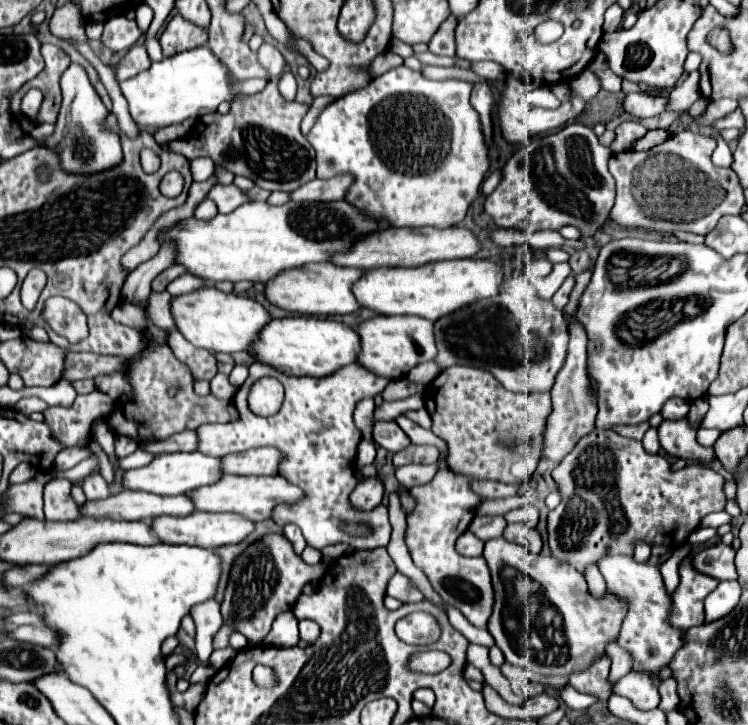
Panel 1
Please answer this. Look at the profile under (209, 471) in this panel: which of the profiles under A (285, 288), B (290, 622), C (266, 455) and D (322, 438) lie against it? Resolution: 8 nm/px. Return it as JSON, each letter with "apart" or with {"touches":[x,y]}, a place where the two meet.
{"A":"apart","B":"apart","C":{"touches":[220,466]},"D":{"touches":[206,454]}}

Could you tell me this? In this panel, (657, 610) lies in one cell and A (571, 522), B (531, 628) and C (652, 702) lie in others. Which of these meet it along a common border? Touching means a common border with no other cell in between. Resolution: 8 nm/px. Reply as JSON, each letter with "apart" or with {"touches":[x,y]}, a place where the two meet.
{"A":{"touches":[614,554]},"B":{"touches":[627,610]},"C":{"touches":[649,674]}}

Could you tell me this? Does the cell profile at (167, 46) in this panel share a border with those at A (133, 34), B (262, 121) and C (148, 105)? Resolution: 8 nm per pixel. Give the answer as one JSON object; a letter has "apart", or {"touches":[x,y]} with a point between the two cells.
{"A":"apart","B":"apart","C":{"touches":[184,51]}}

